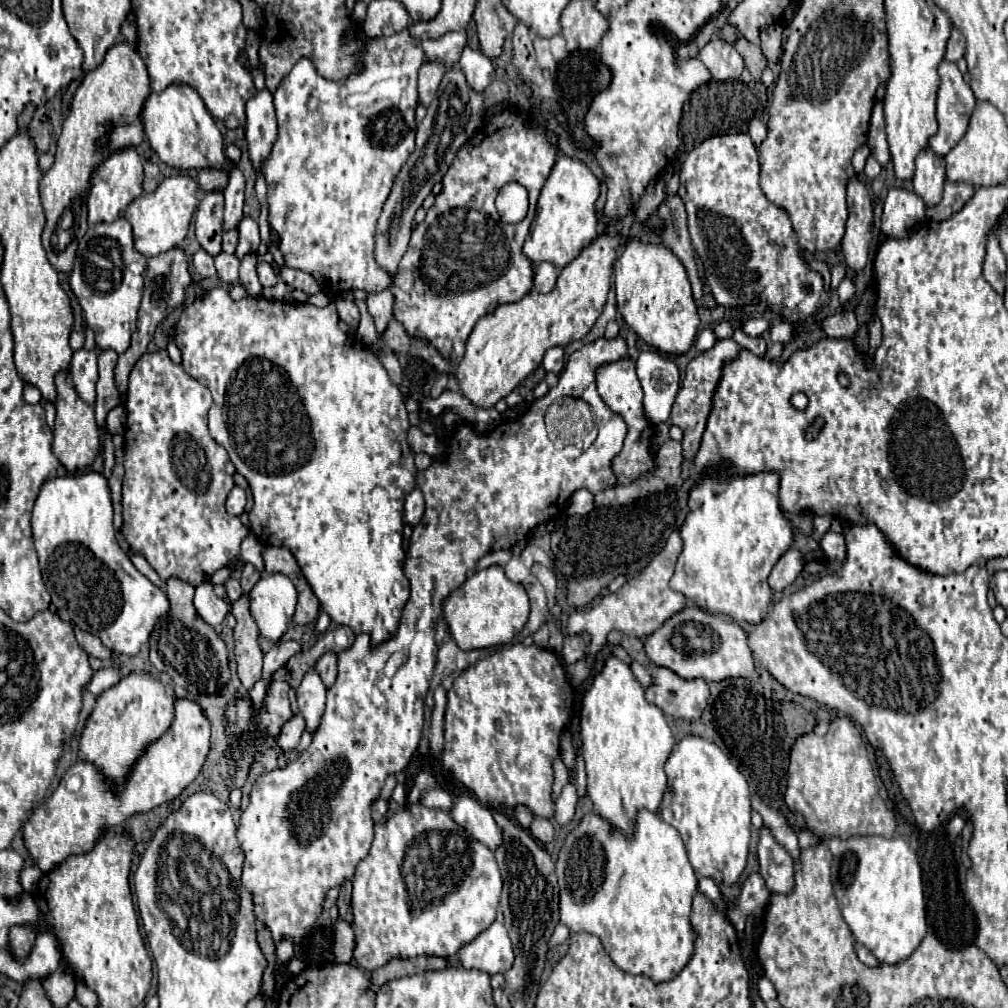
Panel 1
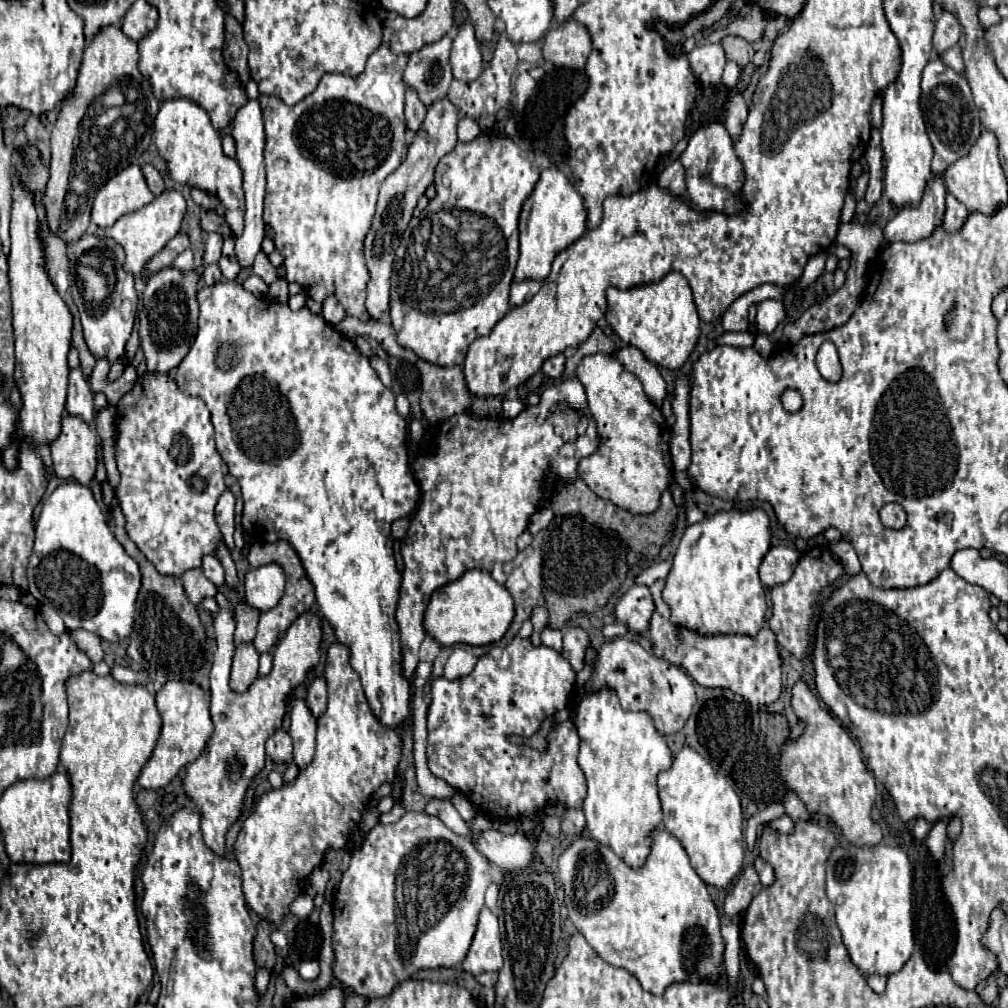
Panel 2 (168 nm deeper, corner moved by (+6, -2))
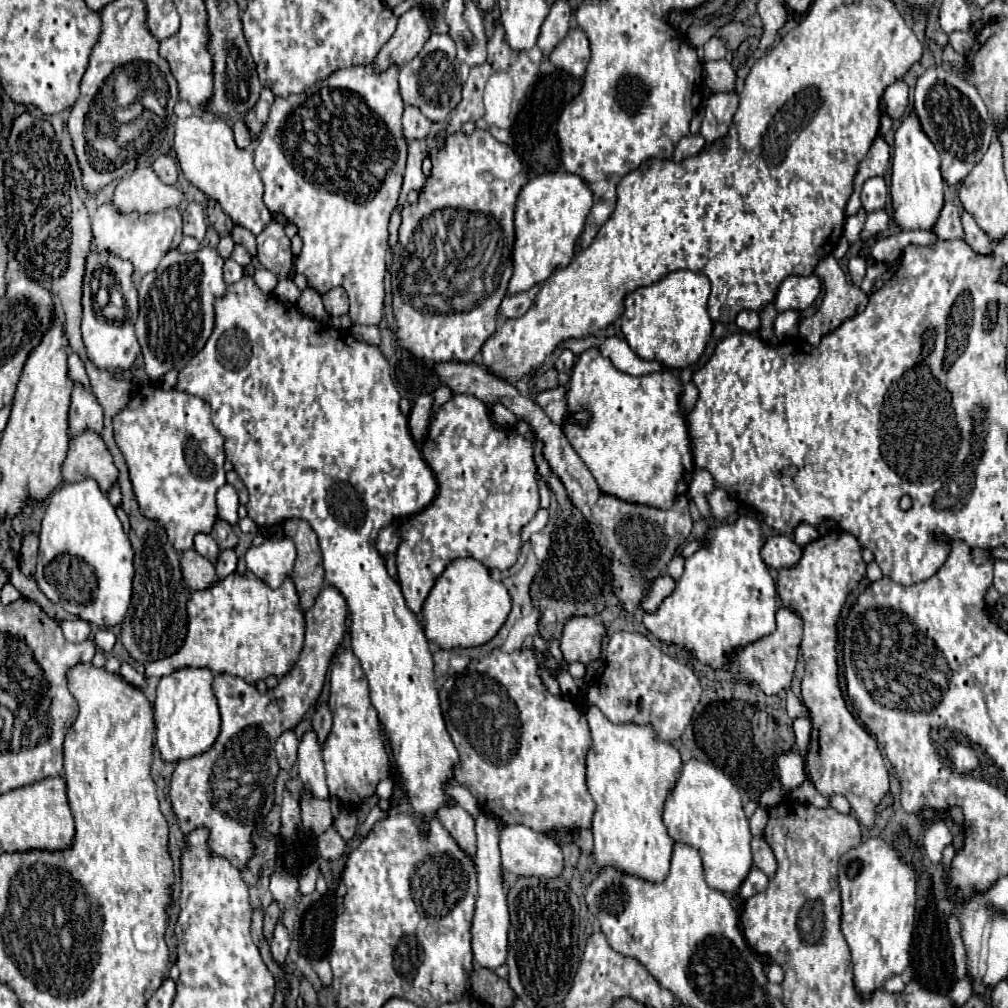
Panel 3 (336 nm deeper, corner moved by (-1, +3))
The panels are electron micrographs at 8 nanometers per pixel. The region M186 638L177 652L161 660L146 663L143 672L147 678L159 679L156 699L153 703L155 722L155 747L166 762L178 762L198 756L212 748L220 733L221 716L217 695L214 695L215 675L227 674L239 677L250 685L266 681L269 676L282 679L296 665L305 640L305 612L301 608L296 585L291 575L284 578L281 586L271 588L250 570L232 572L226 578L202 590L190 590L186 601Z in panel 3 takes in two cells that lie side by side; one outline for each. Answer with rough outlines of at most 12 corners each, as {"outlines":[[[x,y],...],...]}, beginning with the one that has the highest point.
{"outlines":[[[247,568],[191,589],[182,646],[146,663],[255,686],[292,671],[305,612],[291,575]],[[215,675],[162,676],[155,747],[166,762],[212,748],[221,716]]]}

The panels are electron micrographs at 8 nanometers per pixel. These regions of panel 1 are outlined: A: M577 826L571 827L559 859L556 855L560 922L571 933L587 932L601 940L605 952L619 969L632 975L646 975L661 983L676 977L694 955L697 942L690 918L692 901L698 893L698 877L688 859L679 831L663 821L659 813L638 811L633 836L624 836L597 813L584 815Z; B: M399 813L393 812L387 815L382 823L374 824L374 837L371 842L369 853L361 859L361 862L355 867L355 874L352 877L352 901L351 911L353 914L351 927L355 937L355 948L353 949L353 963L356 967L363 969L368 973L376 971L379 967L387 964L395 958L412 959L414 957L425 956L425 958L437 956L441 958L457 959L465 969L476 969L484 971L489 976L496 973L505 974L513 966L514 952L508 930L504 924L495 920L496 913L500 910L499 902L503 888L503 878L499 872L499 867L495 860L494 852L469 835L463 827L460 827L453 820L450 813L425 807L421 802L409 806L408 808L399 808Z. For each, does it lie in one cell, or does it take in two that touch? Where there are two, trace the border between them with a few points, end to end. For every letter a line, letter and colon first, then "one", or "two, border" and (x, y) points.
A: one
B: two, border (494, 920), (458, 951), (457, 958)

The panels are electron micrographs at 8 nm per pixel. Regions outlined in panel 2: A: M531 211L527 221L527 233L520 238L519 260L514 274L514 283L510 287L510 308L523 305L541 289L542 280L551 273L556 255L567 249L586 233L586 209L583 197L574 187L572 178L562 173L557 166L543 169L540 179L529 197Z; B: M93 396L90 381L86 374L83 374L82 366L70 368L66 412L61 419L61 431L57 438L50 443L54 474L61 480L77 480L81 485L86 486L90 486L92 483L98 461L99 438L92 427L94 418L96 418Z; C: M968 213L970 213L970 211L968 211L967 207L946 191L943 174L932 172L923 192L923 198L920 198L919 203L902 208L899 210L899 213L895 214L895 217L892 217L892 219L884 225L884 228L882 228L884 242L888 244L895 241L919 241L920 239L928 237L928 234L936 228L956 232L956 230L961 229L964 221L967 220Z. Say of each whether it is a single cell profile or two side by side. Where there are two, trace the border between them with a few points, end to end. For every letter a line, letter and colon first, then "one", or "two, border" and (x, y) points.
A: two, border (541, 280), (524, 278), (514, 281)
B: two, border (66, 412), (80, 416), (91, 425)
C: two, border (947, 191), (942, 219), (939, 222), (940, 227)

